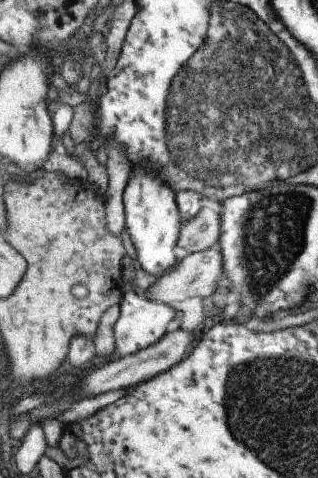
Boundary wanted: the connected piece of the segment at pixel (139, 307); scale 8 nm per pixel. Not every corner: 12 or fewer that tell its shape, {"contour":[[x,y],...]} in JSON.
{"contour":[[124,284],[113,357],[155,344],[175,311]]}

